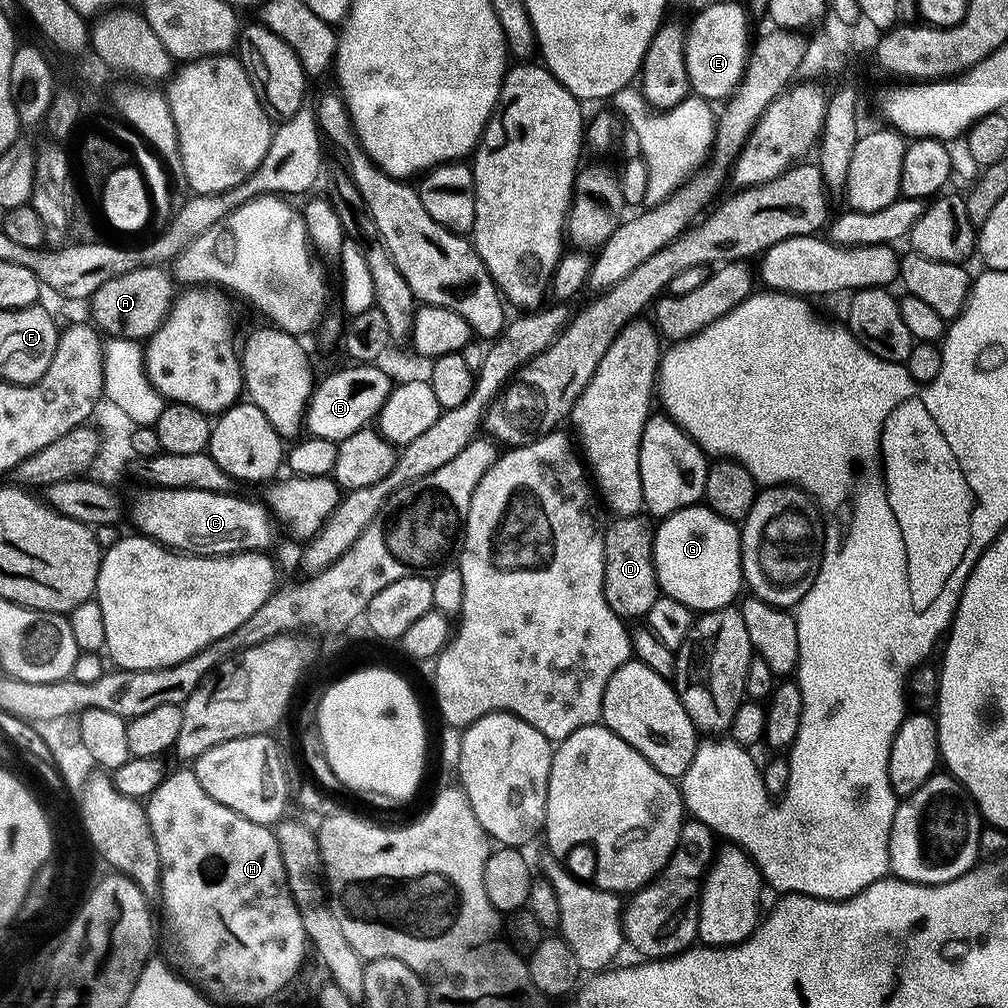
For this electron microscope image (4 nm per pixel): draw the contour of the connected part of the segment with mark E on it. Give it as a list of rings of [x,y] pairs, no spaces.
[[[717,2],[704,11],[697,11],[694,18],[696,21],[688,28],[686,42],[686,70],[690,74],[692,91],[709,102],[727,102],[744,81],[754,47],[749,9],[745,5],[743,8],[740,4]]]

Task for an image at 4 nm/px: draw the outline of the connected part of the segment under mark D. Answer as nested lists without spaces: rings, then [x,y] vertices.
[[[626,516],[616,518],[611,521],[612,525],[607,525],[604,533],[604,553],[606,554],[606,578],[604,579],[604,589],[606,590],[606,602],[610,602],[610,610],[625,622],[632,620],[643,621],[654,610],[654,602],[661,598],[660,583],[656,573],[656,563],[654,562],[654,542],[656,538],[644,538],[653,532],[654,528],[648,520],[640,516]]]

